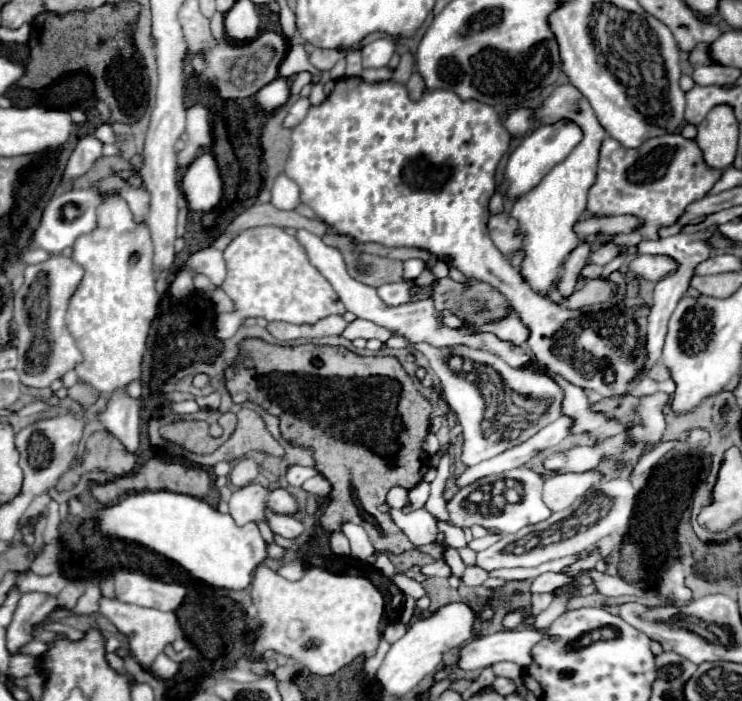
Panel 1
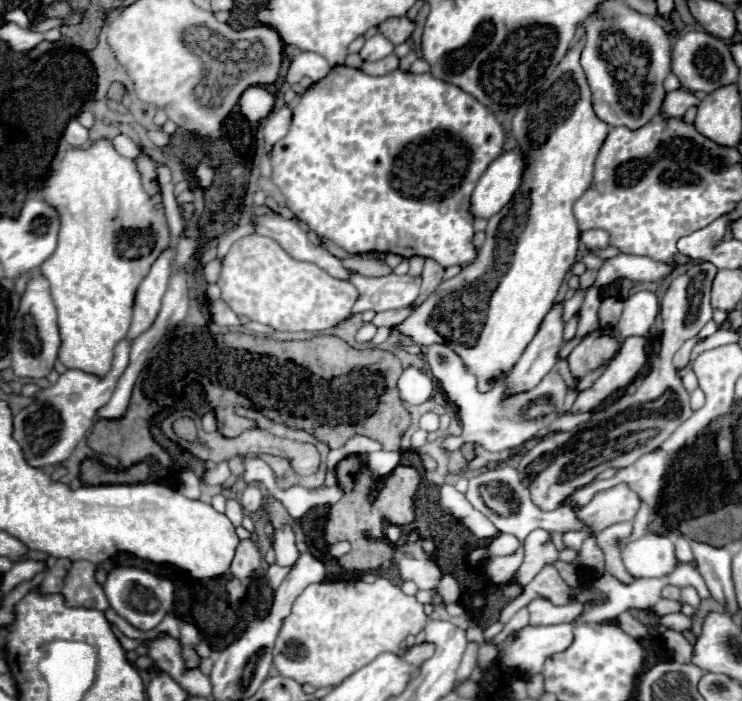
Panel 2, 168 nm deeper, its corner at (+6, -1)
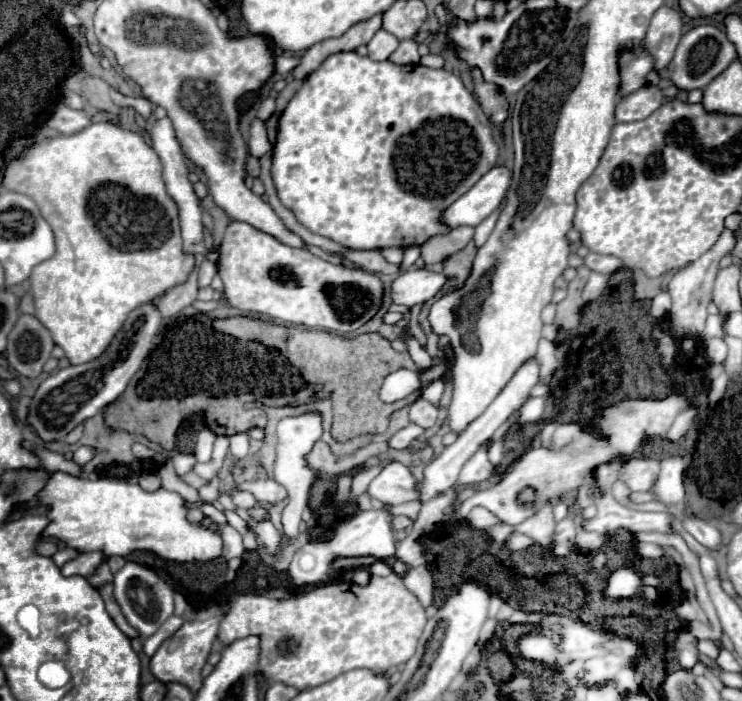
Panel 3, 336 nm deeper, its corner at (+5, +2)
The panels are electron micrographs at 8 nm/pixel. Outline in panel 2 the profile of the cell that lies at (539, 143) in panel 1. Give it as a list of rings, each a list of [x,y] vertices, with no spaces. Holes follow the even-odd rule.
[[[516,150],[504,152],[478,180],[470,198],[470,214],[486,220],[498,214],[518,190],[518,180],[522,180],[522,160],[518,160]]]

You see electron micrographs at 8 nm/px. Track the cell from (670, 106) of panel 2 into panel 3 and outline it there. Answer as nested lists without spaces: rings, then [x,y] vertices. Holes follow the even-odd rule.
[[[643,85],[639,91],[623,97],[615,109],[617,121],[647,119],[659,105],[663,105],[663,93],[655,85]]]

